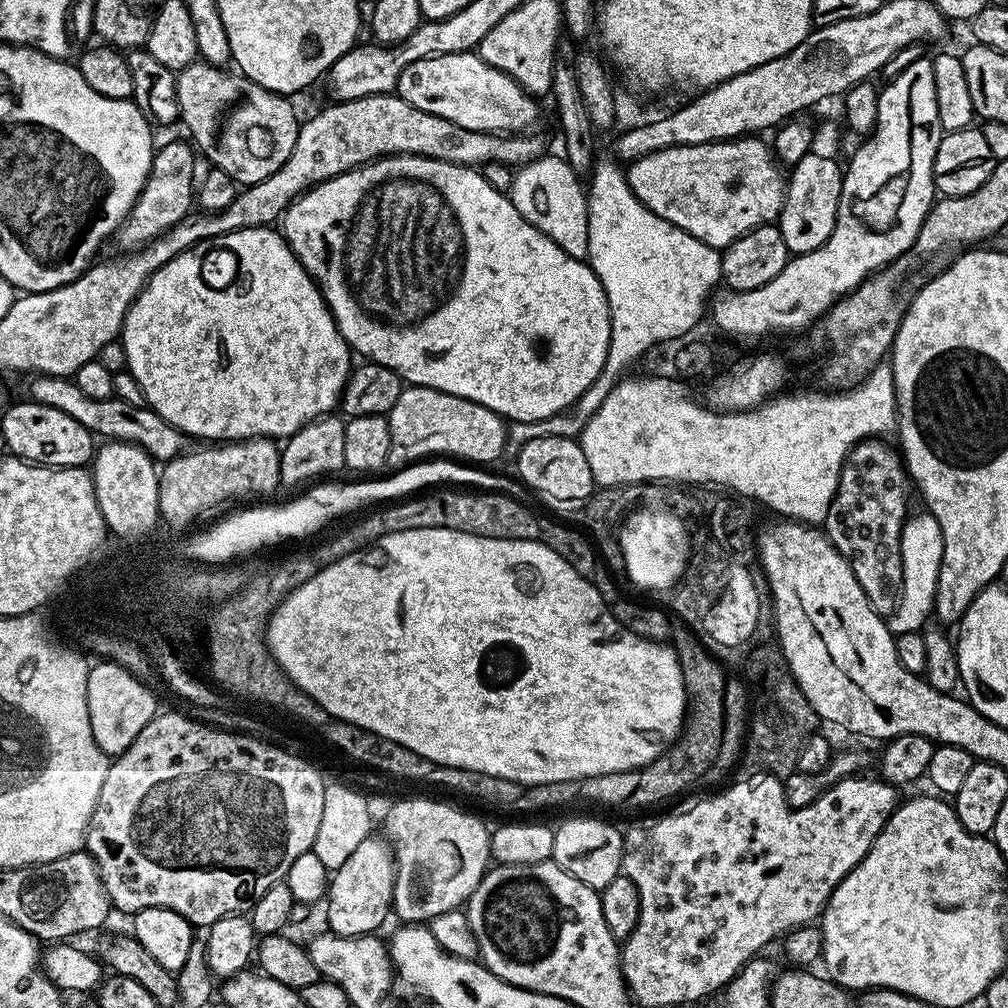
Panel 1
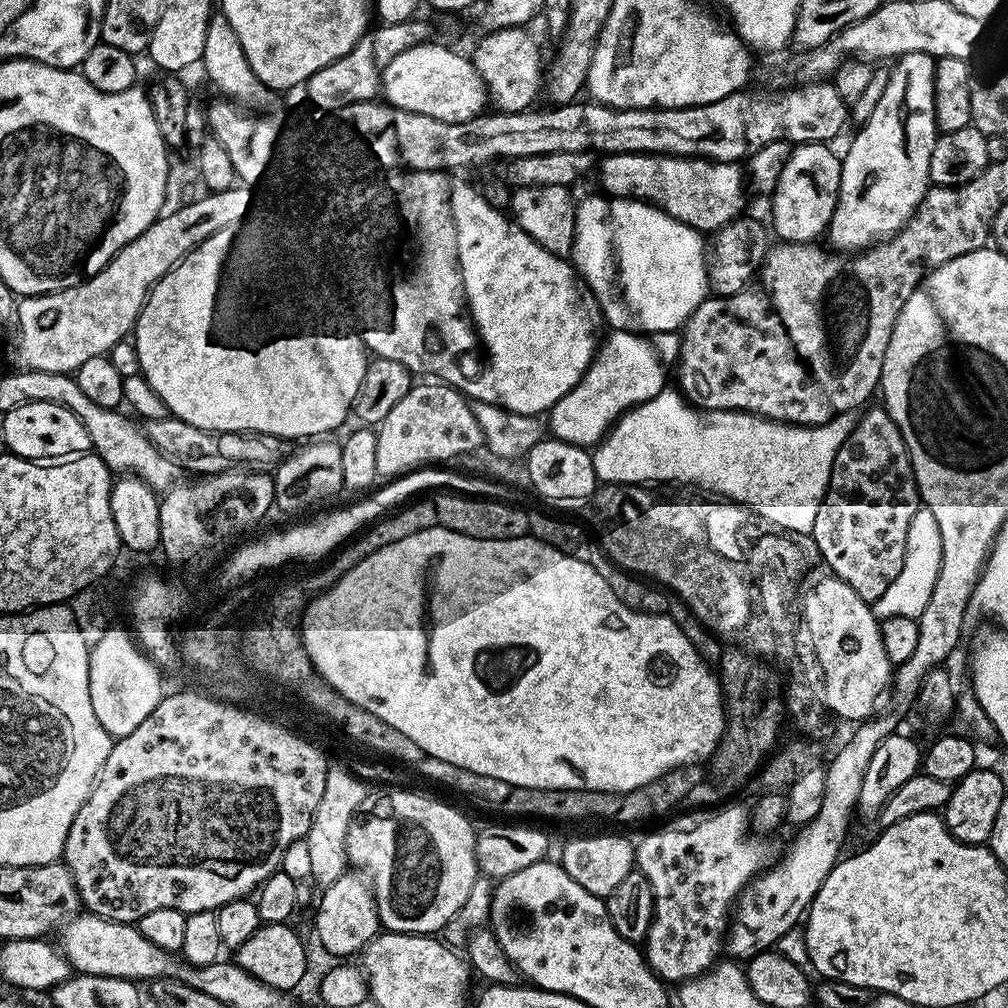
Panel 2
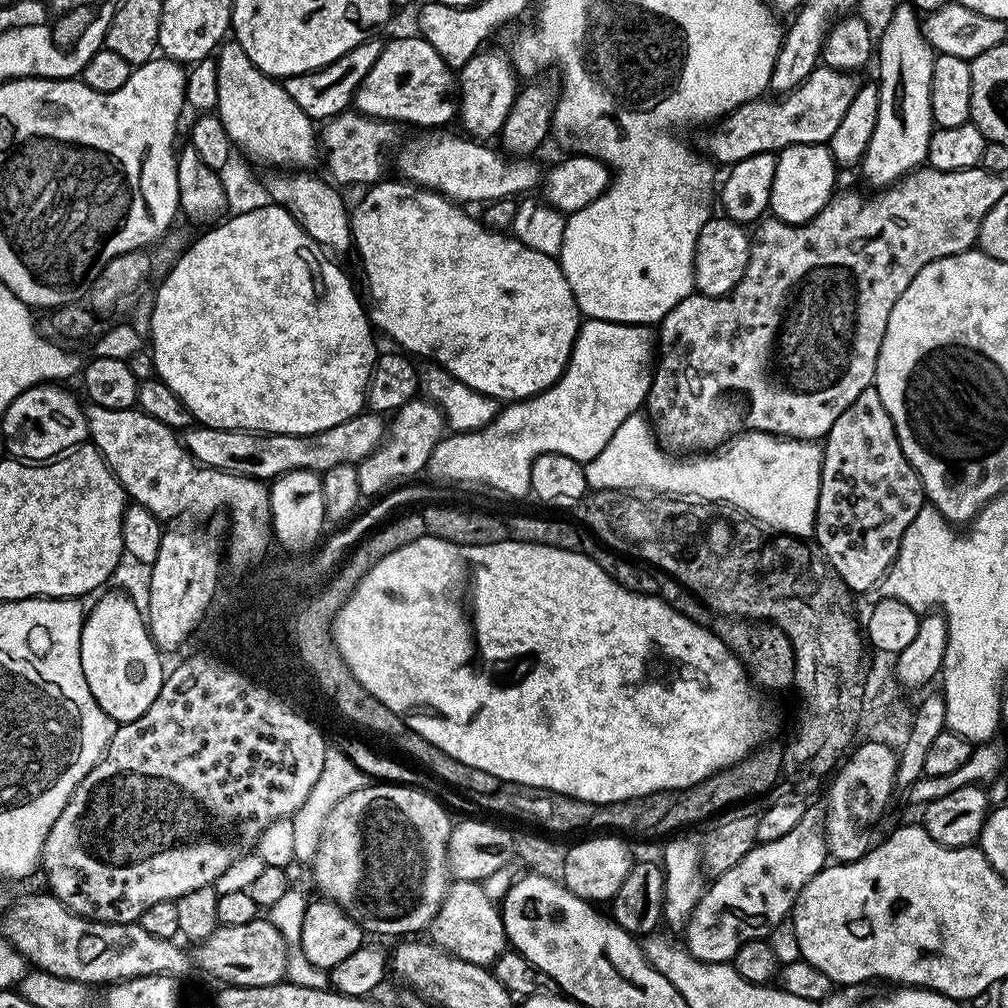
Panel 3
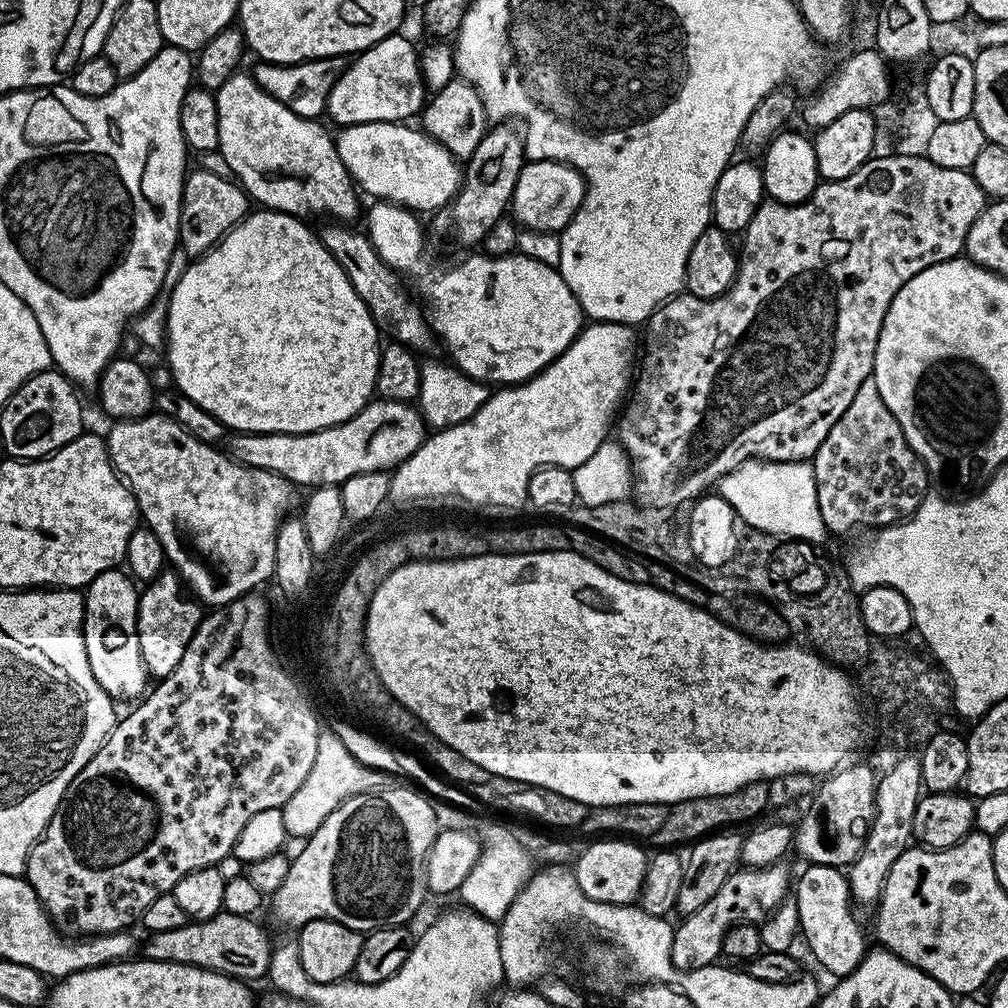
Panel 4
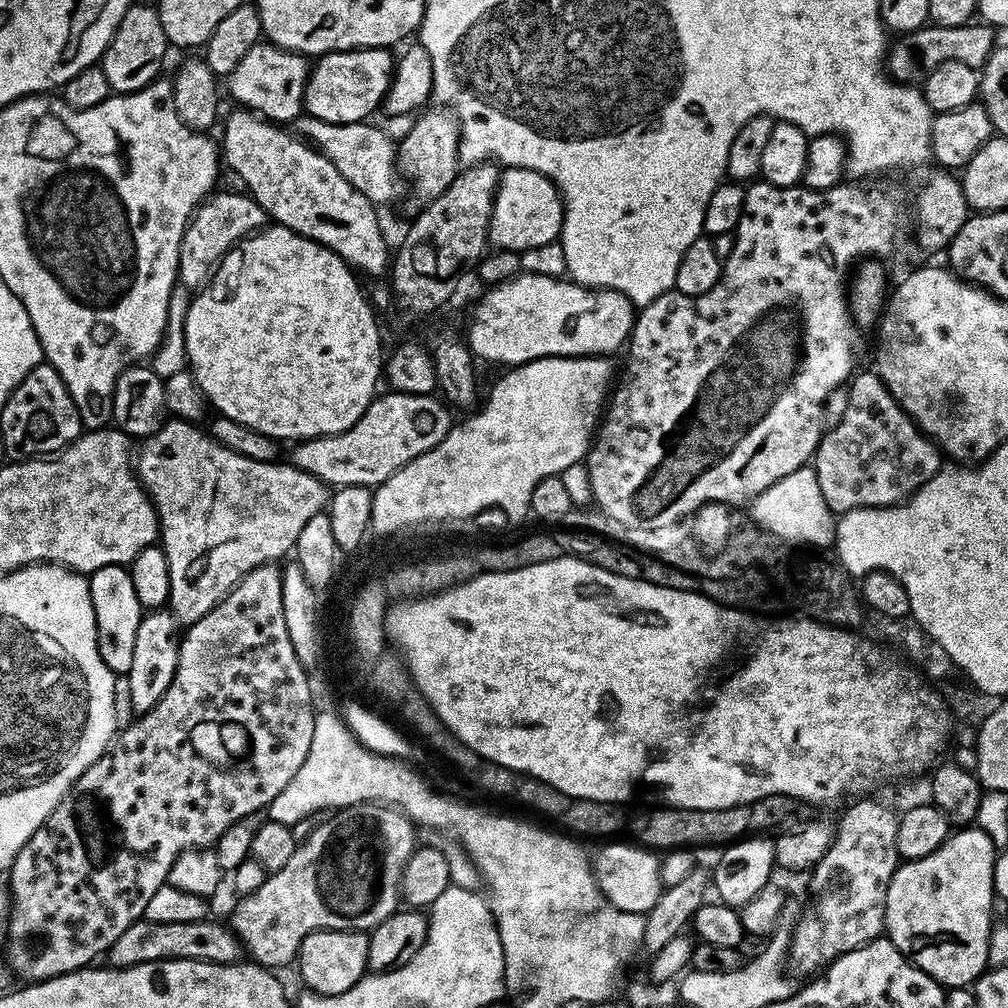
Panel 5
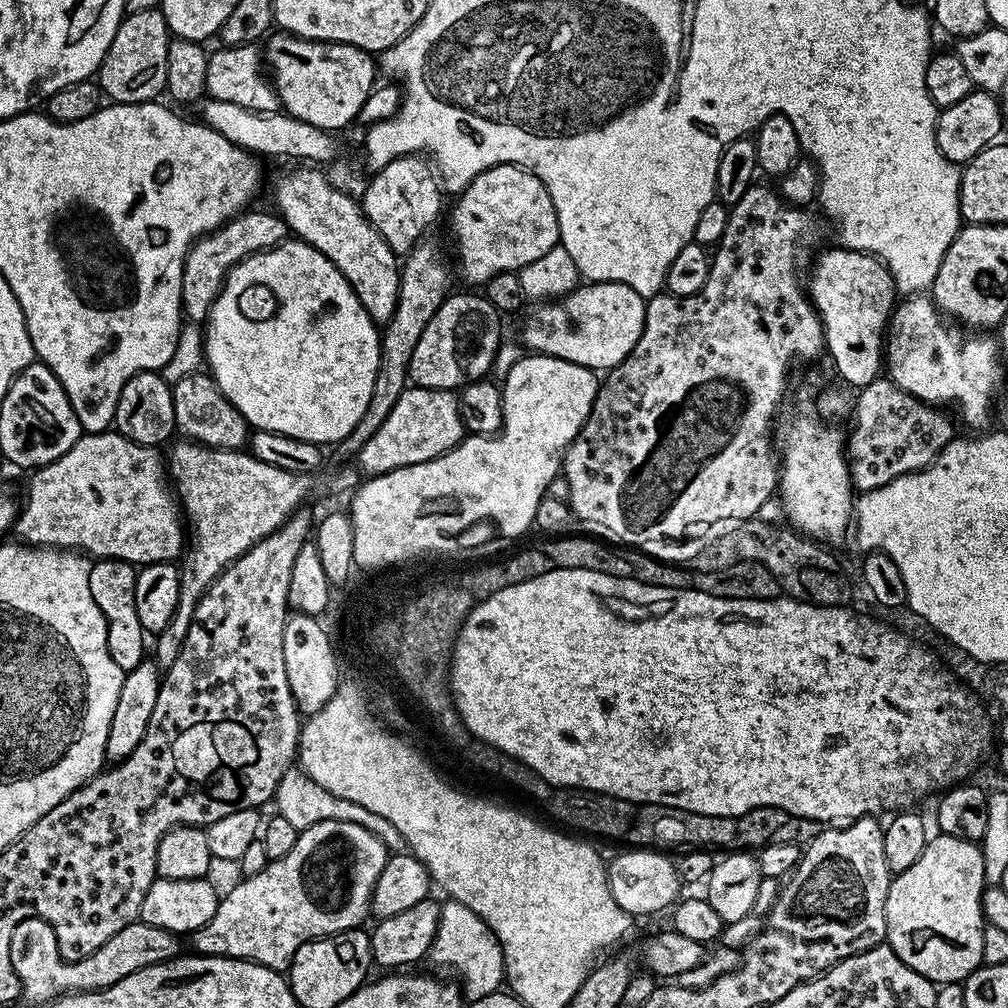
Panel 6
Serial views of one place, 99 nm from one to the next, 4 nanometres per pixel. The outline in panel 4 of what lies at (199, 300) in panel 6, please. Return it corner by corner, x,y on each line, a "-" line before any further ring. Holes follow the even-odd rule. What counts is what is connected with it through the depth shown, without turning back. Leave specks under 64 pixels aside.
200,168
189,171
184,177
184,193
180,204
179,247
184,248
188,258
204,255
222,239
222,237
240,223
250,211
250,197
235,179
216,172
207,172

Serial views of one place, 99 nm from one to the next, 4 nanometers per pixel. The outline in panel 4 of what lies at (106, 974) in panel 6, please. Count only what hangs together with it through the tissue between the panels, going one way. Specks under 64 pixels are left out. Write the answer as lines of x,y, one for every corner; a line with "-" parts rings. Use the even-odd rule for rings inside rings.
220,911
214,918
193,920
178,930
153,932
149,940
142,944
143,955
149,960
174,962
195,968
205,968
211,972
221,972
236,980
253,982
263,981
268,974
272,957
273,941
268,941
262,925
252,916
239,916

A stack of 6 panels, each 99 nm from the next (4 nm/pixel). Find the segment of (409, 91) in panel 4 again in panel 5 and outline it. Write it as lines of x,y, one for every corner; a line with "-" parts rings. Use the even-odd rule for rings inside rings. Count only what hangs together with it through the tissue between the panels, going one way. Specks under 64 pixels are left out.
351,48
348,52
325,52
323,56
319,57
311,65
309,74
308,74
308,85
304,91
304,112
307,115
313,116
314,118
322,118
322,122
338,122
339,124
358,124
369,119
368,116
372,111
379,109
381,104
384,101
384,96
388,92
389,86
393,80
394,73
394,56
391,56
393,53
387,48

